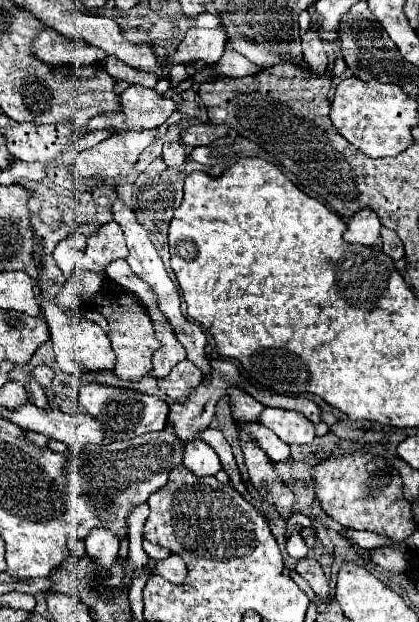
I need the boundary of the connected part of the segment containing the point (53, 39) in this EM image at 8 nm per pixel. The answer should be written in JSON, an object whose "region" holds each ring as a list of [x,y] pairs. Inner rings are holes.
{"region":[[[45,28],[45,32],[39,32],[39,38],[35,38],[31,44],[31,54],[47,64],[75,64],[75,66],[99,64],[107,56],[101,48],[91,46],[77,38],[69,40],[63,34],[55,32],[53,28]]]}

